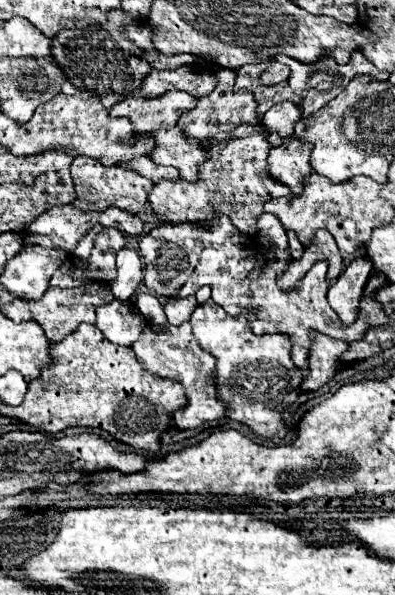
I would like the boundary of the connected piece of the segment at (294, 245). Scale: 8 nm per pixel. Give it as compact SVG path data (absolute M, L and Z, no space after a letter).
M287 232L287 244L289 244L289 254L291 254L292 259L299 259L303 255L305 247L295 236L295 232Z

